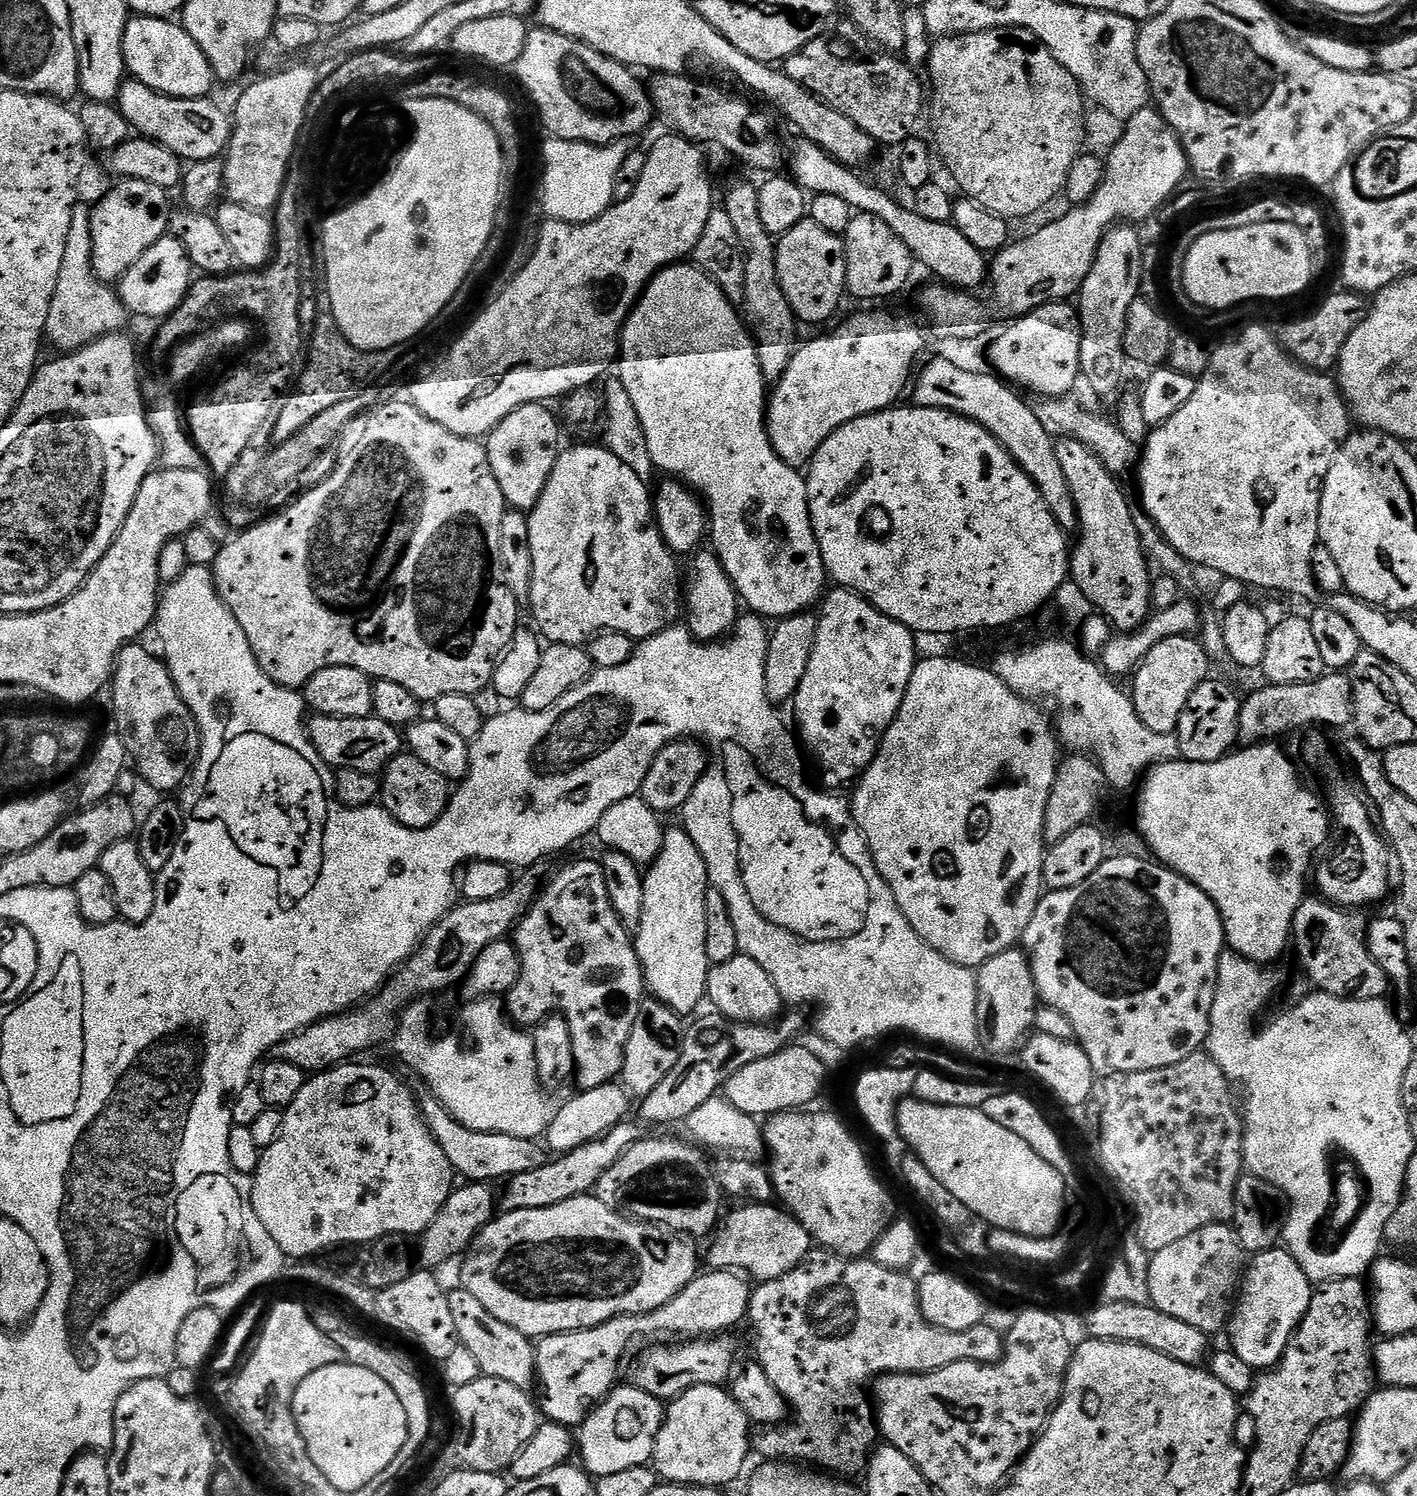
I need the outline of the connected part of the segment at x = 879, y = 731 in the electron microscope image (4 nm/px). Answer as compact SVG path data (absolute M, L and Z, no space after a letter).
M849 588L833 589L819 605L814 650L794 705L803 751L812 755L824 779L823 787L840 790L843 784L851 785L863 776L875 758L884 731L892 725L902 706L918 655L917 637L911 628L879 612L869 600Z

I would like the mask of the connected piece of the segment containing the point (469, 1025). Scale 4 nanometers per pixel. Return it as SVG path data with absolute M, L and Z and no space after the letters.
M476 998L468 1003L472 1004L457 1014L452 1032L441 1036L428 1032L428 1012L423 1003L409 1004L394 1033L401 1062L428 1083L427 1091L462 1126L475 1132L497 1132L527 1140L543 1137L552 1121L554 1104L544 1097L545 1089L536 1077L531 1035L510 1022L499 999Z

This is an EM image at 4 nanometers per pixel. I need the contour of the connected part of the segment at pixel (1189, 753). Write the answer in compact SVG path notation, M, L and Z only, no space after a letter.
M1215 678L1203 680L1198 690L1190 694L1174 733L1180 743L1180 756L1190 762L1218 762L1229 755L1238 744L1241 703L1241 697L1236 697L1230 685Z

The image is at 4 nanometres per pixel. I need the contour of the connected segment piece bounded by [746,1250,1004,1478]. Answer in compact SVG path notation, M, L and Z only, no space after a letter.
M813 1250L809 1252L799 1266L790 1270L790 1274L782 1274L782 1278L774 1278L757 1283L752 1288L752 1297L748 1303L747 1323L752 1323L752 1332L756 1335L756 1356L755 1359L762 1366L766 1378L770 1378L772 1385L778 1390L785 1403L790 1409L791 1419L796 1419L796 1424L791 1422L783 1426L768 1426L763 1429L760 1437L755 1437L754 1448L764 1455L763 1459L768 1462L803 1462L816 1470L823 1470L828 1474L835 1474L840 1478L856 1478L856 1476L865 1471L868 1467L868 1457L878 1444L878 1421L874 1415L874 1408L871 1403L859 1400L856 1396L848 1396L848 1388L856 1388L859 1384L871 1385L873 1381L889 1374L924 1374L934 1370L942 1370L954 1362L966 1362L973 1360L979 1364L997 1364L1000 1357L1004 1355L1004 1336L996 1328L991 1328L988 1322L974 1326L965 1332L951 1332L942 1330L938 1326L926 1319L920 1312L920 1305L915 1299L908 1296L888 1296L888 1292L912 1292L915 1293L918 1288L917 1281L908 1277L907 1271L895 1272L886 1266L879 1264L877 1260L871 1258L841 1258L835 1252L827 1250Z

